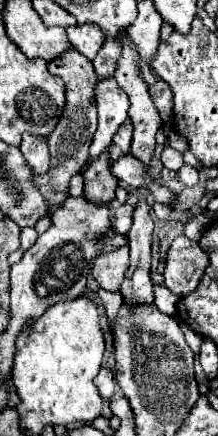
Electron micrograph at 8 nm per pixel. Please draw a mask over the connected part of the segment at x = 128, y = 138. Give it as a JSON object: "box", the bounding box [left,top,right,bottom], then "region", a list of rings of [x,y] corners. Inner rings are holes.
{"box":[112,120,132,154],"region":[[[124,120],[124,124],[120,126],[120,130],[114,134],[112,140],[116,146],[120,146],[120,150],[124,154],[130,154],[130,144],[132,144],[132,120]]]}

